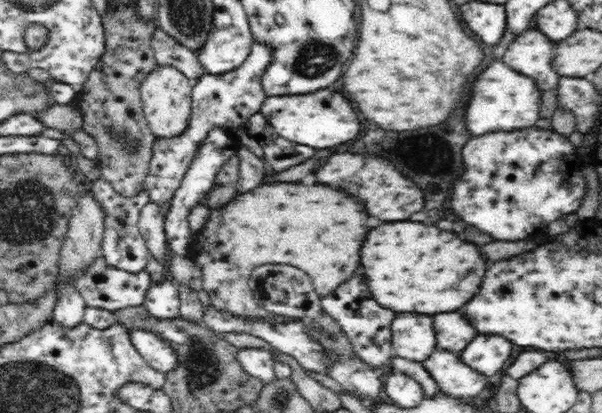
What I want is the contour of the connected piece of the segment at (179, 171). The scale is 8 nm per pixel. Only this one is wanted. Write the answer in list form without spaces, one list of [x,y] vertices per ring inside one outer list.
[[[254,45],[247,60],[238,69],[225,75],[204,74],[203,76],[194,79],[191,95],[191,115],[187,121],[187,125],[185,125],[185,129],[183,129],[181,133],[177,133],[177,135],[167,135],[167,137],[154,135],[153,137],[148,177],[147,181],[145,181],[145,190],[148,191],[150,199],[167,206],[170,199],[174,196],[174,193],[179,189],[187,171],[189,171],[191,163],[193,163],[199,148],[209,137],[209,133],[214,129],[227,130],[231,128],[241,128],[243,121],[249,117],[249,114],[262,109],[263,103],[265,103],[267,99],[267,95],[263,92],[261,77],[271,62],[270,54],[271,51],[267,47],[264,47],[263,45]]]

